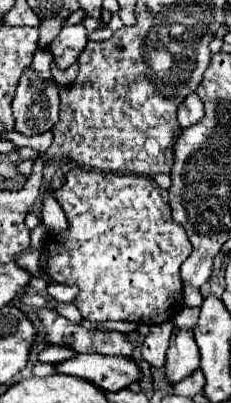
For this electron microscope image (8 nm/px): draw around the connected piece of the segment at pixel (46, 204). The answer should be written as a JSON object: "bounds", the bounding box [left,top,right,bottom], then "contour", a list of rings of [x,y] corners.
{"bounds":[41,191,67,233],"contour":[[[47,191],[43,195],[43,211],[41,211],[41,219],[43,219],[43,225],[47,231],[55,233],[55,231],[63,231],[67,229],[67,219],[65,219],[65,213],[61,209],[61,205],[57,203],[53,191]]]}

